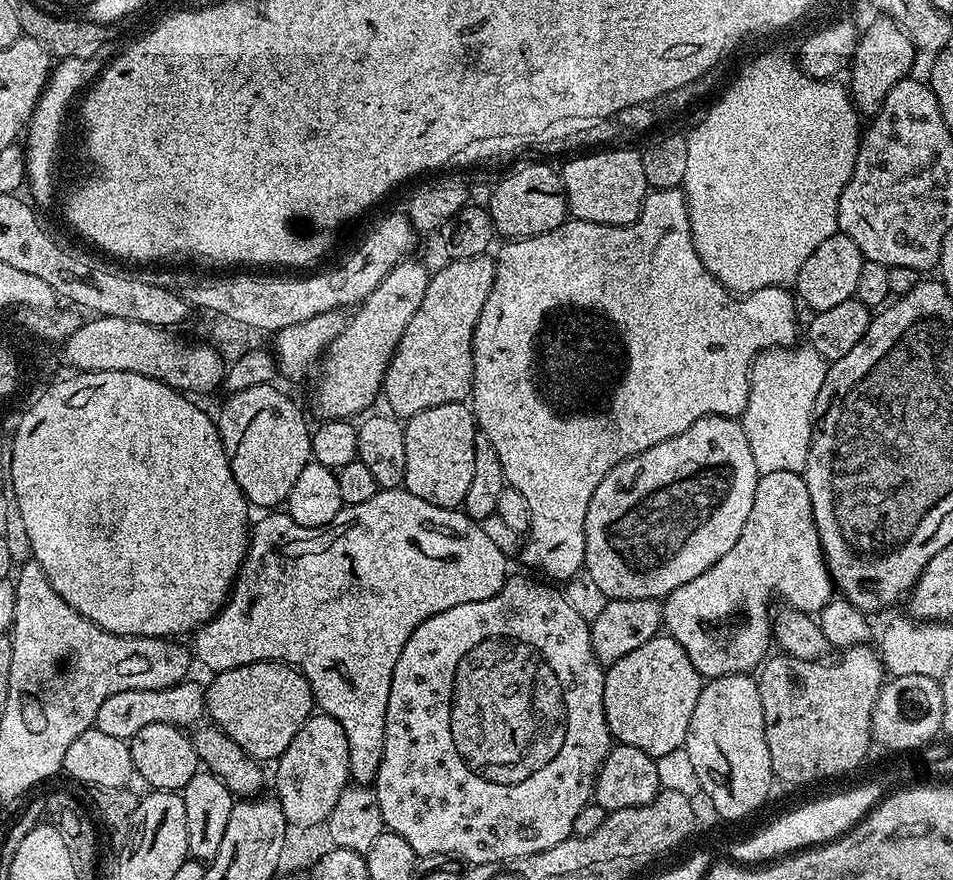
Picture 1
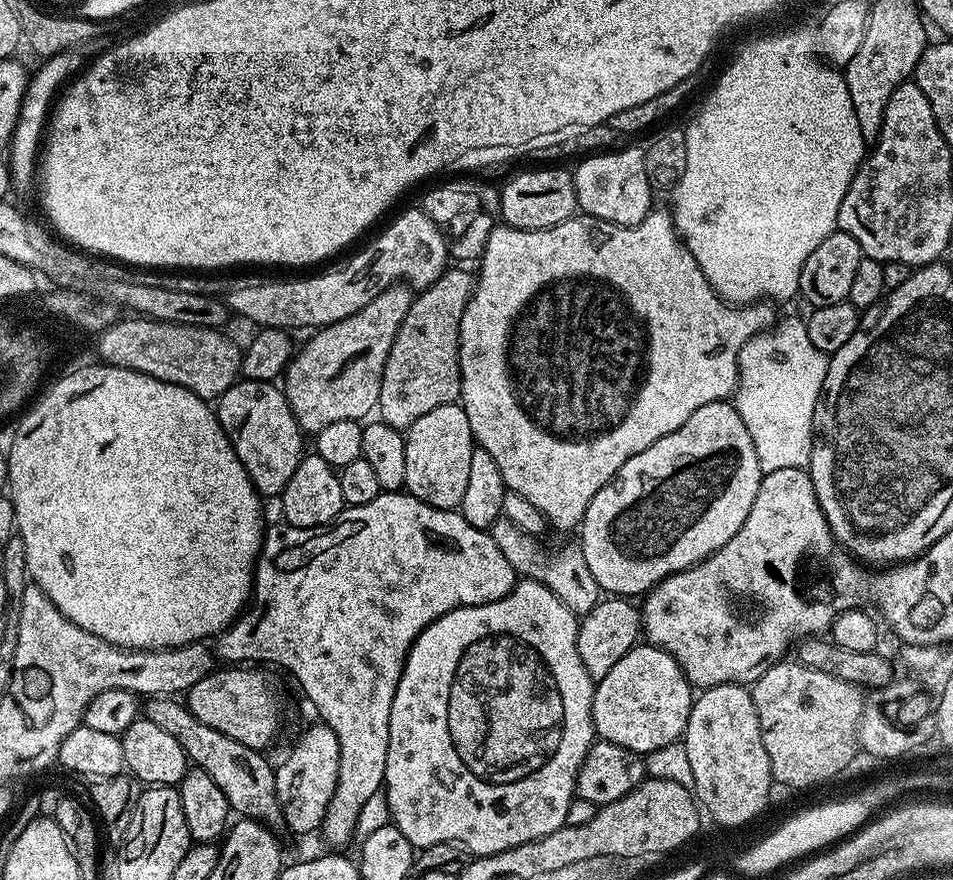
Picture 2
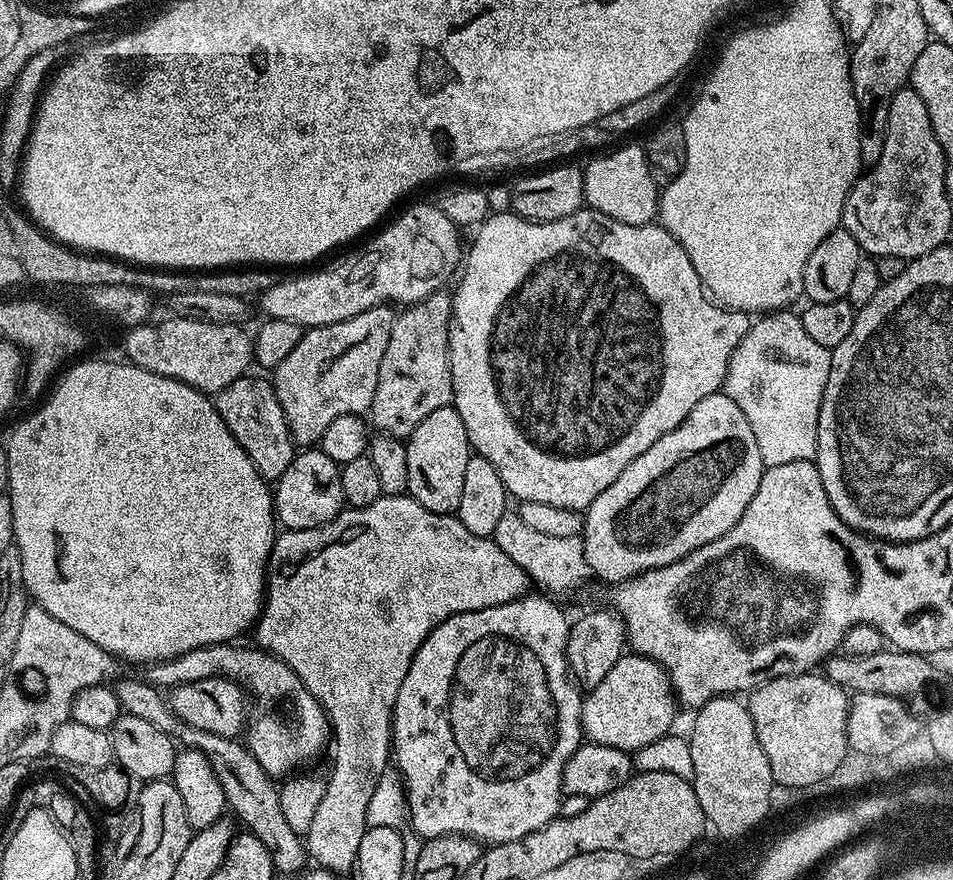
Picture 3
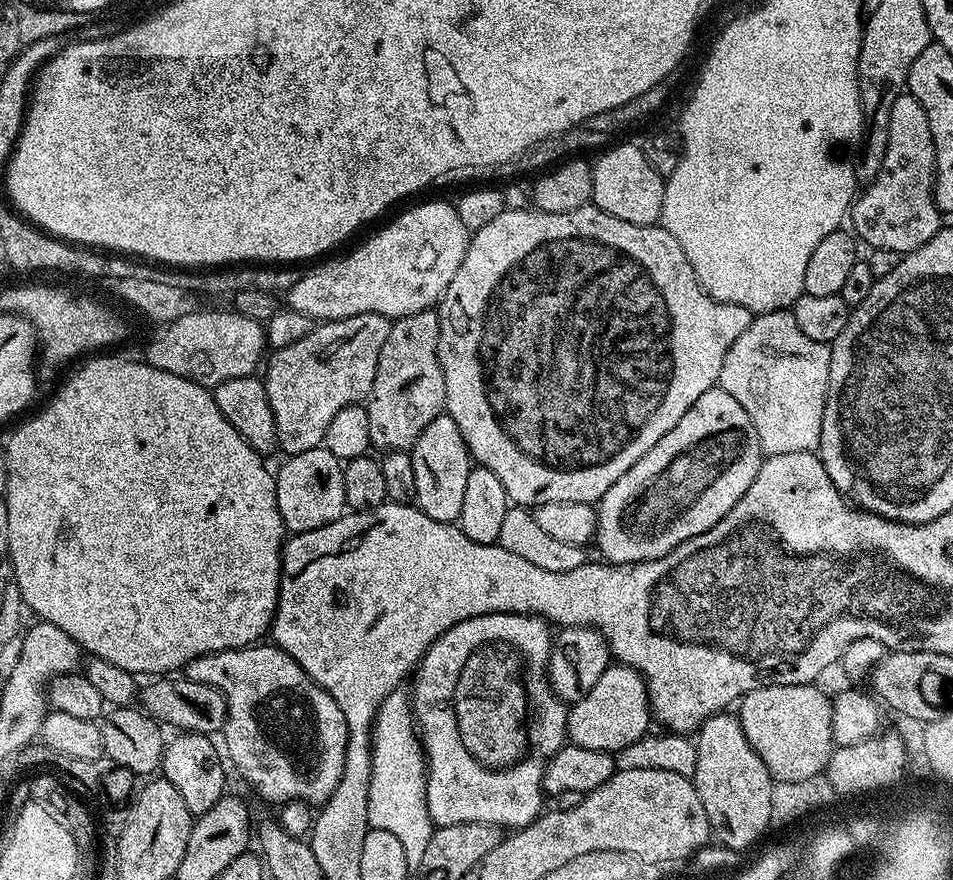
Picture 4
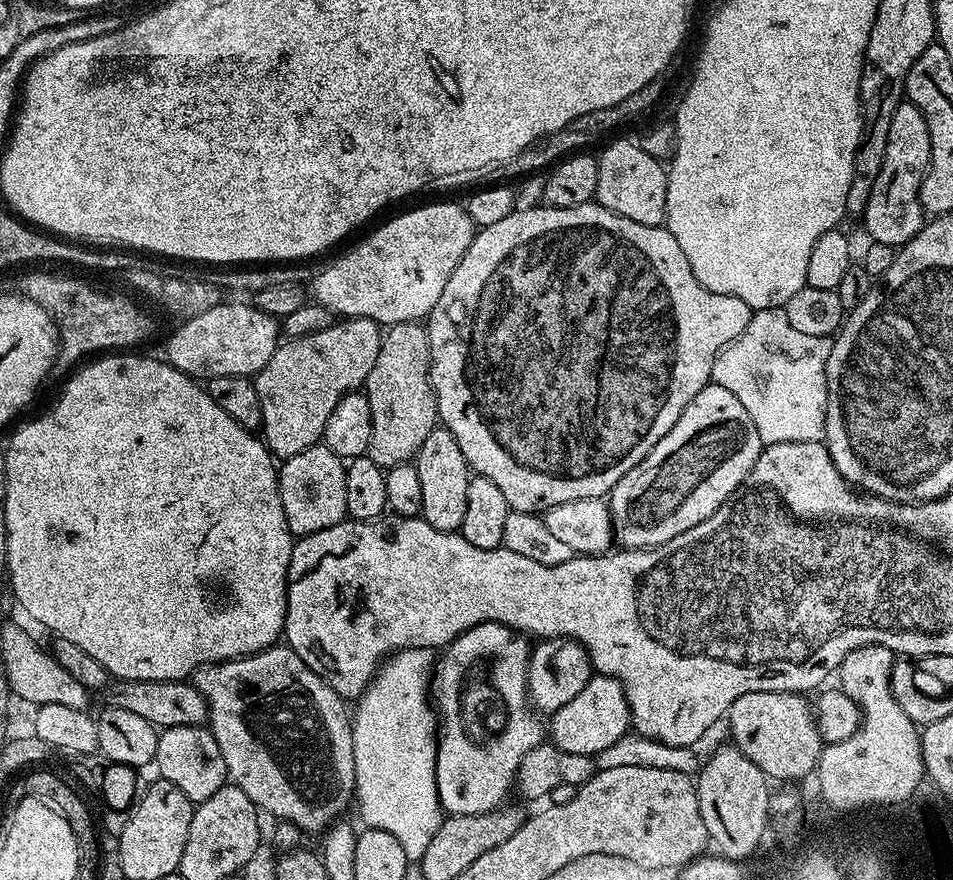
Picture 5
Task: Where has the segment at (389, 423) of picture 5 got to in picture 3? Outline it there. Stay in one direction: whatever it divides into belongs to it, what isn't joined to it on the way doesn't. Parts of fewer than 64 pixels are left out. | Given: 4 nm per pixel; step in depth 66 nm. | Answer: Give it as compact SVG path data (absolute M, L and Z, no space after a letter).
M448 290L431 292L417 304L407 305L397 315L390 330L390 342L386 342L386 354L382 354L382 366L378 366L378 390L374 390L374 402L370 409L370 424L377 433L407 438L422 418L451 405L452 375L448 361L448 319L451 317L452 292Z

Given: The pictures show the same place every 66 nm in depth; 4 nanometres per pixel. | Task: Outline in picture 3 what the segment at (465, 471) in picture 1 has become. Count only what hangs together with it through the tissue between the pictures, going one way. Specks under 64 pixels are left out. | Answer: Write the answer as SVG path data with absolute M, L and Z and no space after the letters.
M449 406L432 411L406 438L406 467L410 474L407 495L434 514L453 515L458 510L458 502L462 502L466 462L473 455L458 410Z

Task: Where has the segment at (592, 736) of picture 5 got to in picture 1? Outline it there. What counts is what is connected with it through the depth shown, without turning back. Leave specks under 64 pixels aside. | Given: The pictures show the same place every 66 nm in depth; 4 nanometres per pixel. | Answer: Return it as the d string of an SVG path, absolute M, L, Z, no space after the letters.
M661 634L650 638L650 642L642 642L642 646L638 646L638 650L630 650L626 658L618 658L618 662L607 665L604 673L604 713L613 741L638 746L638 750L654 757L683 748L690 726L690 714L694 714L694 706L698 706L701 687L700 672L694 670L690 654L682 650L673 636Z

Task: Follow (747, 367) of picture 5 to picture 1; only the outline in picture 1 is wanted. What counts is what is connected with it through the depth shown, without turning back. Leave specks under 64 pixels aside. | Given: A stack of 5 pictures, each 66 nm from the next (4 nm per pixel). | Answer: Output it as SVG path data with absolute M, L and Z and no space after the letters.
M807 342L786 348L766 348L752 359L752 371L748 373L748 401L742 417L746 442L750 442L750 454L754 454L754 466L761 476L783 472L803 473L808 461L812 441L812 411L818 398L818 390L826 382L829 361L818 354Z

